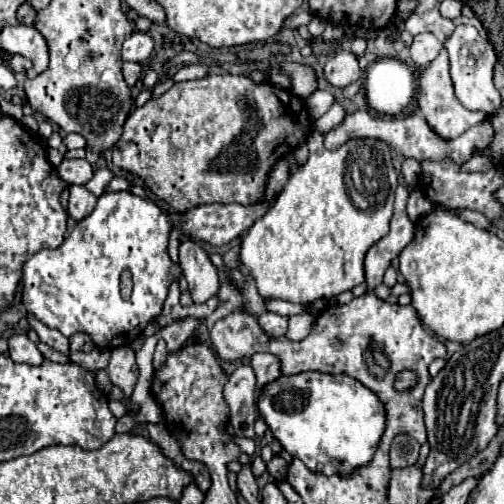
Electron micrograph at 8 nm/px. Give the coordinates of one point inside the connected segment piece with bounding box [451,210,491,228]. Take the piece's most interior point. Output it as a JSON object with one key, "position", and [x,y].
{"position":[471,216]}

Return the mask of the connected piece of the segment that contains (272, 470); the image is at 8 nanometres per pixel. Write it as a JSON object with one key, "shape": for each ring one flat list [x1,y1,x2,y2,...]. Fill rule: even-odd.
{"shape":[[273,454,271,462,267,464,267,470,269,470,269,474,271,474,277,482,283,482,285,476,287,476,287,470,289,470,289,462,287,462,285,458]]}

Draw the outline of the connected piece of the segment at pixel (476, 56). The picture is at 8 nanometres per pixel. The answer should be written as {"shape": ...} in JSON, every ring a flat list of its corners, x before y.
{"shape":[[457,24,451,38,445,40,445,48,449,50,451,78,459,102,469,110,483,110,485,114,491,114,495,108,499,108,501,96,493,84,493,66,497,62,497,54,491,42,481,38,471,24]]}

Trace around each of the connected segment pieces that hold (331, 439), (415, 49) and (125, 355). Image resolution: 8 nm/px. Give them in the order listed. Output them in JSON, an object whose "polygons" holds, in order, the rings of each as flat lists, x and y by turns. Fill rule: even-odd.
{"polygons":[[[301,372,295,376,281,376,261,390,257,408,293,458,303,460,311,472,325,476,347,476,371,462,385,430,387,414,383,402,347,374]],[[425,32,425,34,413,36,413,44,409,46,409,54,411,54,411,60,417,66,425,68,431,60,437,58,437,54,439,54,441,48,443,48,443,44,433,34]],[[119,346,113,350,107,366,107,374,111,382,125,392,125,396,131,396,137,384,137,362,131,346]]]}

